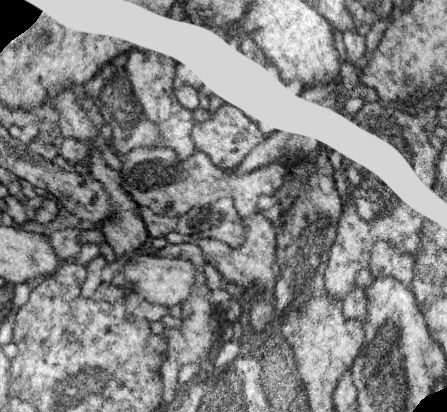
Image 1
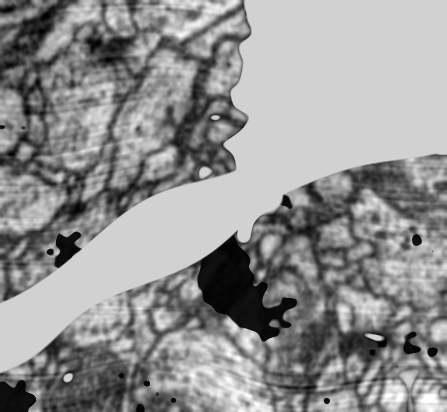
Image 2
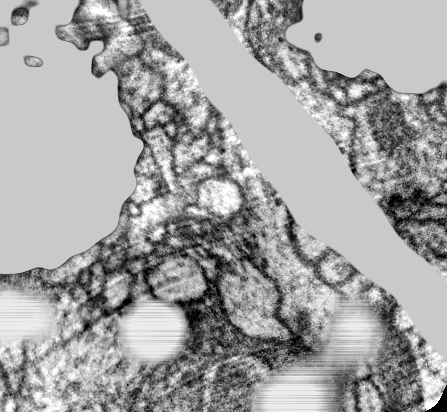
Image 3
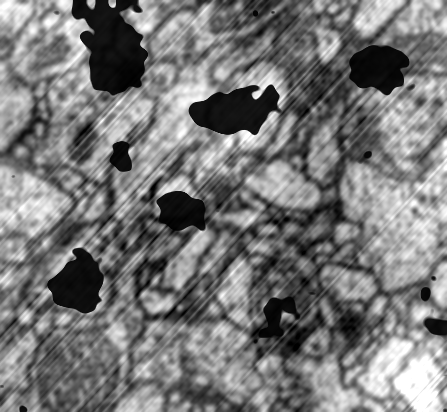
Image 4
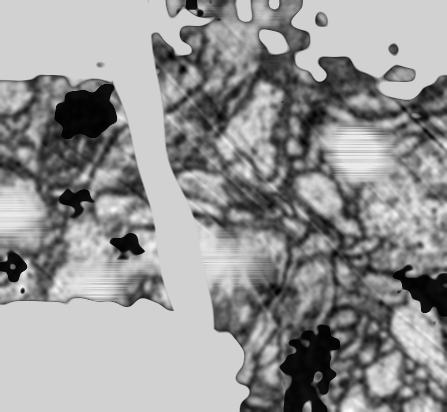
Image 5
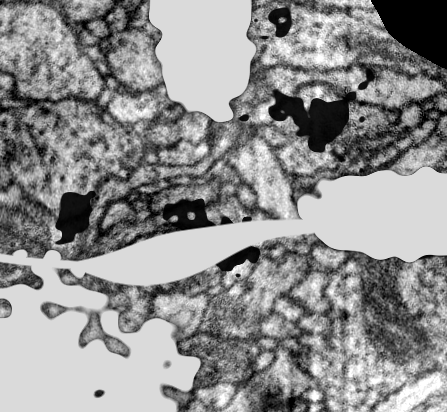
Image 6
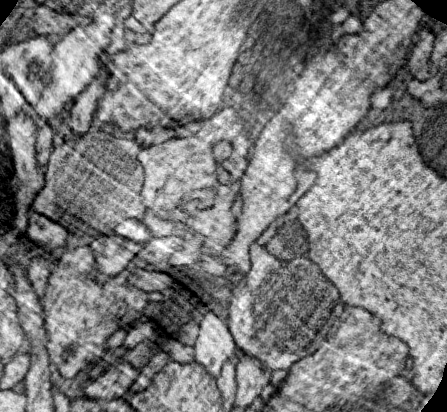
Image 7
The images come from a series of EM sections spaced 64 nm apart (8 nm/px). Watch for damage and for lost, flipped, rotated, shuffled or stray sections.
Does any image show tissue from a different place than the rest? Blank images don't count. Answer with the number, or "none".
7

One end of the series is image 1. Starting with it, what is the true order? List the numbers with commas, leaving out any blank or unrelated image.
1, 5, 3, 4, 2, 6

